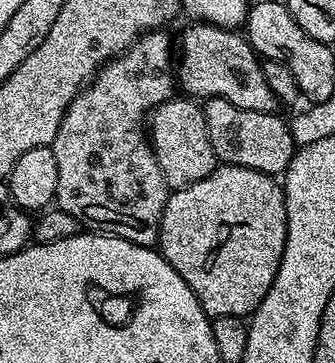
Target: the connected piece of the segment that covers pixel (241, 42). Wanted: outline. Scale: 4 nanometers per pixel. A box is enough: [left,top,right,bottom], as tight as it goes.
[177,22,280,112]

